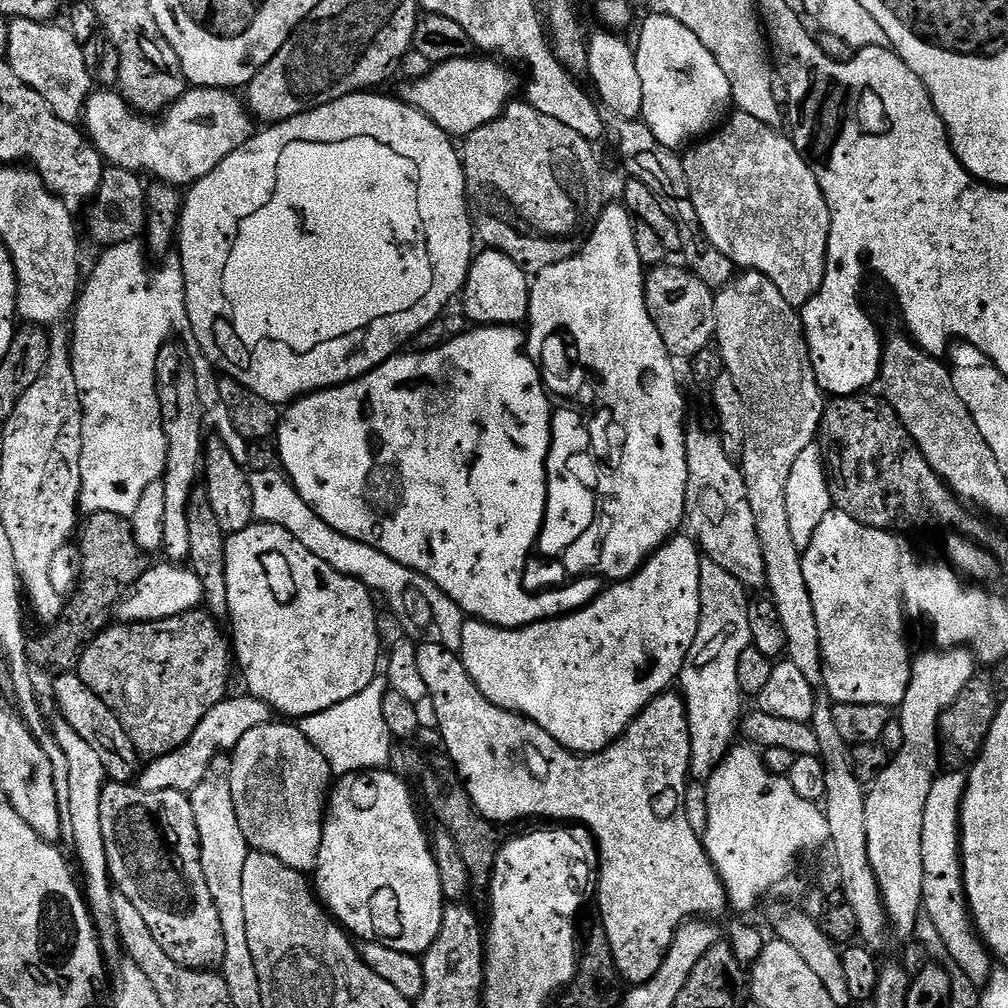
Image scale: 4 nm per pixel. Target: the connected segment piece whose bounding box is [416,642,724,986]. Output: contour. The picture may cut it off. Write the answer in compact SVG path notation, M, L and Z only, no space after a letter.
M433 642L433 644L421 643L417 647L418 666L422 673L422 678L426 681L428 699L434 702L434 711L438 714L438 729L442 741L443 751L452 759L452 764L456 767L456 772L460 775L460 780L464 783L464 788L470 794L472 804L476 811L484 815L488 820L497 826L505 826L511 820L524 820L527 816L545 816L548 822L564 822L560 820L573 820L576 824L585 824L592 828L596 835L596 840L600 843L600 920L604 923L606 943L610 946L612 957L616 963L616 968L620 971L621 977L629 985L645 984L662 966L666 954L676 937L676 931L686 923L689 918L708 918L712 912L712 896L718 898L724 896L724 884L720 881L720 875L716 872L716 867L712 865L712 859L704 849L704 841L699 831L692 829L692 824L688 821L688 812L684 809L683 792L690 785L688 774L689 742L688 742L688 715L684 705L683 695L679 691L669 690L660 693L649 702L644 709L628 724L628 728L617 740L613 740L608 747L600 752L591 754L577 754L562 747L557 740L550 738L546 730L542 730L532 720L527 720L524 716L519 716L516 712L507 712L504 708L494 706L474 686L474 678L466 670L466 666L460 661L459 655L452 652L445 644Z

